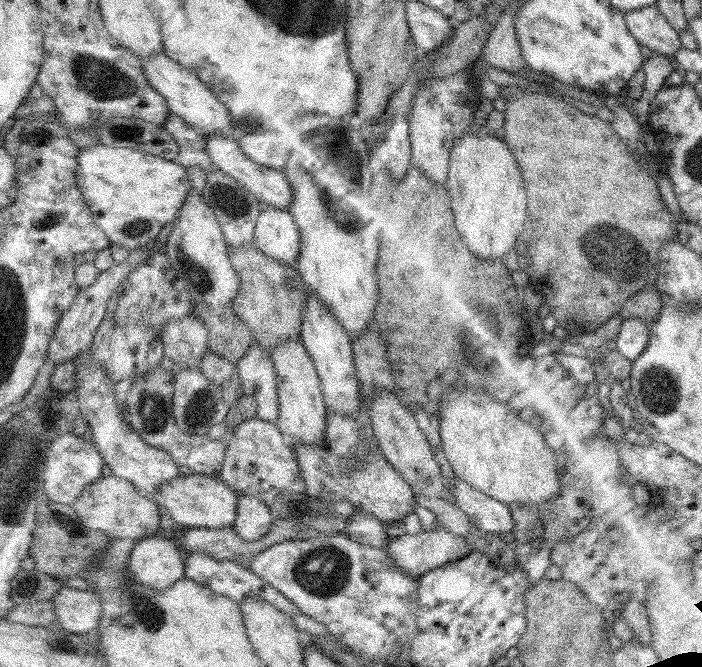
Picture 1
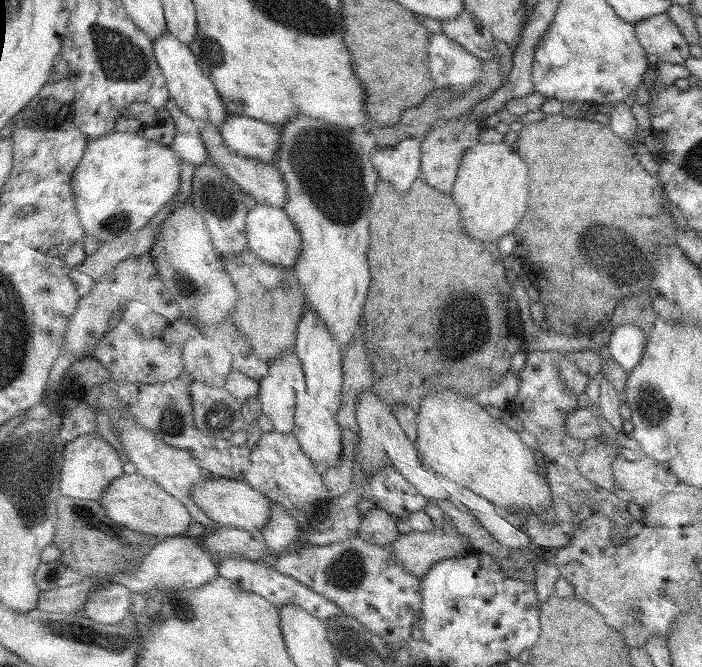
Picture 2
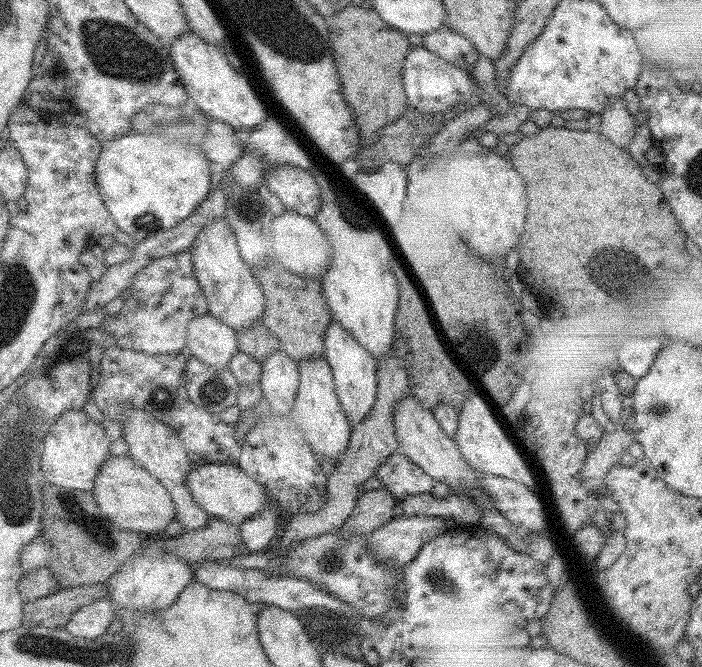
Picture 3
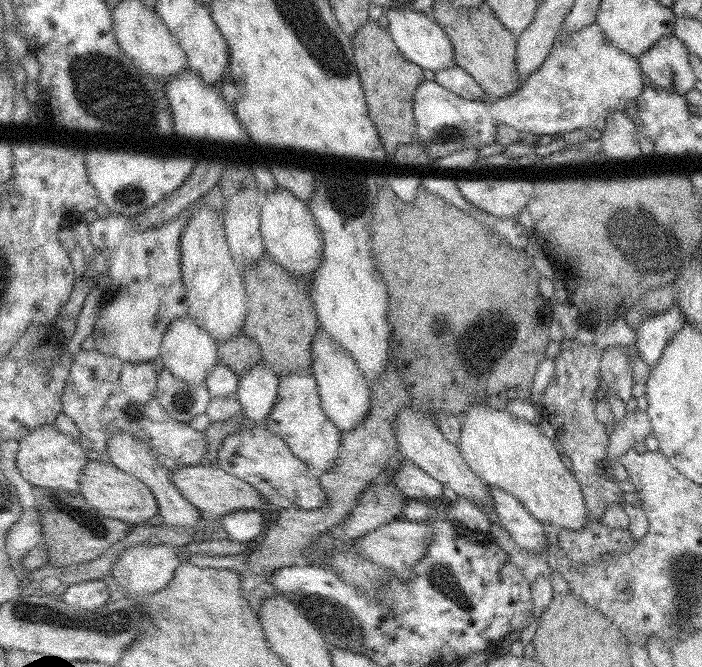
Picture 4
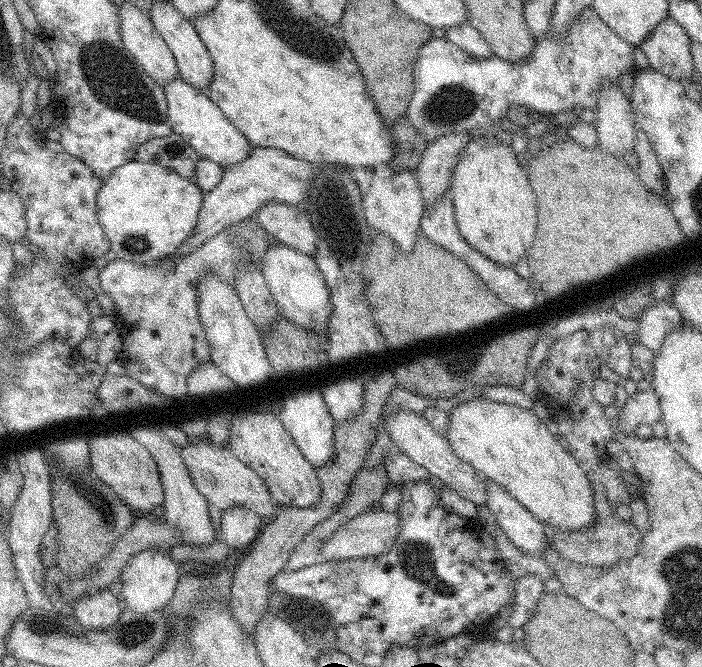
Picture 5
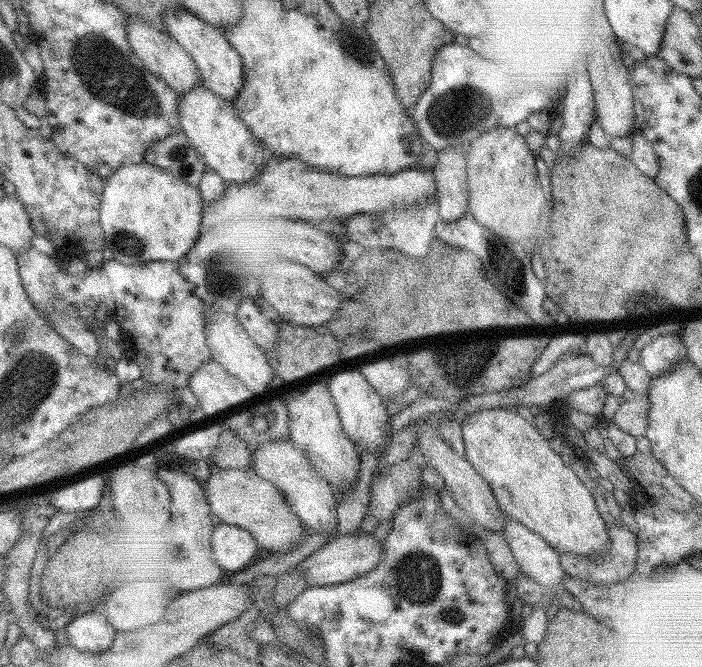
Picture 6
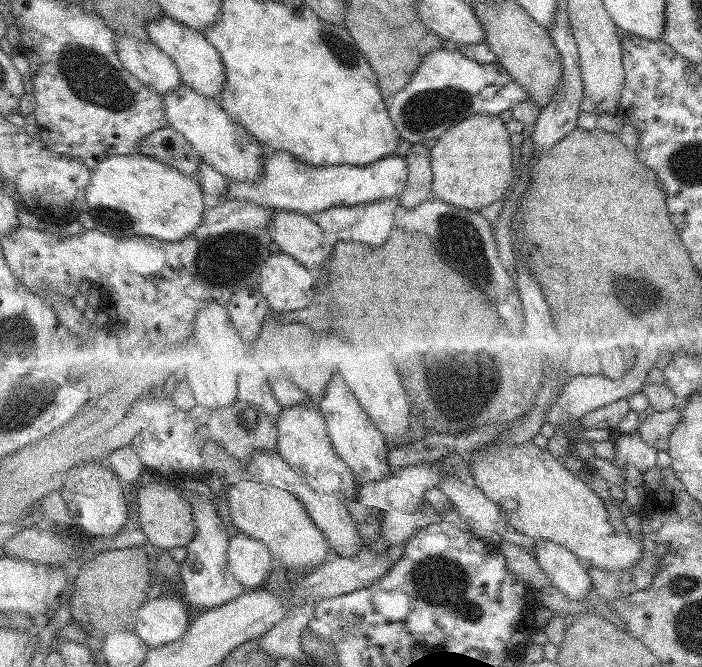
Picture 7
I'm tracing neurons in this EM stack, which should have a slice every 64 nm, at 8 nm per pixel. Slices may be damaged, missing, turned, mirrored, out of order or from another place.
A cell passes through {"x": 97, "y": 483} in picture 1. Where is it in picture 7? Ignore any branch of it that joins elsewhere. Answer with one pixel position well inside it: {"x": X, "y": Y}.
{"x": 167, "y": 519}

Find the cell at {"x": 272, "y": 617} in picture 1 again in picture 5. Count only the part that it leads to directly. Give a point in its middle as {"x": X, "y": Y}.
{"x": 286, "y": 654}

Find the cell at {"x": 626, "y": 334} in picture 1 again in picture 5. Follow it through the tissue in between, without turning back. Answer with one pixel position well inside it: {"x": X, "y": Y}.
{"x": 650, "y": 327}

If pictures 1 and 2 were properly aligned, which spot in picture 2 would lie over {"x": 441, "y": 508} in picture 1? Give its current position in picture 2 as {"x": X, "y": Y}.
{"x": 443, "y": 506}

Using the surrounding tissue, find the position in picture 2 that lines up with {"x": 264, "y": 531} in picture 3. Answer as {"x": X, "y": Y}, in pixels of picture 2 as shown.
{"x": 283, "y": 541}

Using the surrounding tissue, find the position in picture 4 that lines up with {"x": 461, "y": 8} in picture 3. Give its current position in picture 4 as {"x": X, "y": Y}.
{"x": 461, "y": 43}

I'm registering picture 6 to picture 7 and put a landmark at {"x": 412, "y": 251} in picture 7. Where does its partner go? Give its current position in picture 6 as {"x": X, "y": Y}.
{"x": 457, "y": 274}

